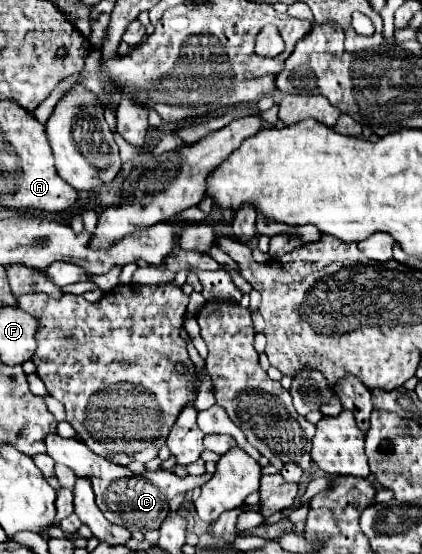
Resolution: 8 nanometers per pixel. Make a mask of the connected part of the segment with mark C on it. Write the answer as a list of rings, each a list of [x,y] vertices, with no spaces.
[[[49,435],[45,439],[45,445],[47,445],[47,453],[55,459],[55,463],[63,463],[77,477],[85,477],[91,481],[93,491],[95,491],[95,503],[103,511],[105,519],[113,525],[121,525],[121,527],[129,529],[131,533],[135,533],[135,531],[147,533],[147,531],[159,529],[159,525],[163,523],[163,519],[169,513],[169,501],[179,493],[187,493],[195,487],[201,487],[213,475],[213,473],[205,473],[201,477],[183,477],[181,479],[173,471],[163,471],[163,469],[145,471],[145,473],[137,475],[137,473],[131,473],[123,465],[115,465],[115,463],[99,457],[79,439],[63,439],[59,435]]]

